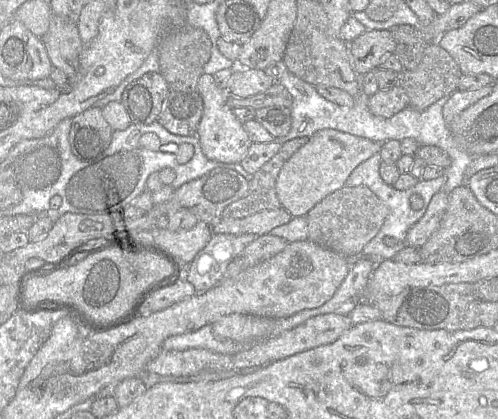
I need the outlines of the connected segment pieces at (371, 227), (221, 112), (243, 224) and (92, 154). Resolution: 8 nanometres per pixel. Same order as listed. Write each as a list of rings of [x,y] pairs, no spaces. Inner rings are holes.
[[[343,186],[308,212],[308,239],[353,260],[362,255],[363,248],[379,232],[388,214],[389,208],[367,186]]]
[[[203,73],[198,81],[198,92],[202,97],[204,108],[202,118],[197,128],[197,137],[203,154],[210,160],[221,163],[240,163],[252,144],[243,123],[233,113],[227,104],[230,96],[220,89],[213,75]]]
[[[285,209],[262,210],[241,219],[221,218],[218,223],[210,226],[213,234],[255,234],[262,236],[278,226],[288,223],[292,215]]]
[[[91,107],[72,118],[69,133],[71,150],[80,161],[94,161],[109,147],[113,132],[102,109]]]

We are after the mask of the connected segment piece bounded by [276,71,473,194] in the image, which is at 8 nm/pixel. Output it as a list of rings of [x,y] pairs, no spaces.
[[[286,71],[278,82],[282,84],[293,97],[293,103],[290,108],[292,124],[289,133],[276,140],[281,144],[284,144],[295,138],[309,138],[322,129],[335,129],[344,133],[367,138],[377,143],[384,143],[388,140],[402,141],[405,138],[413,138],[421,146],[437,146],[447,152],[450,156],[451,164],[446,168],[447,181],[442,190],[449,194],[454,188],[460,187],[464,183],[465,171],[467,166],[473,160],[473,156],[468,154],[457,144],[445,123],[442,110],[444,104],[449,99],[449,96],[442,97],[422,111],[415,110],[408,106],[397,114],[385,118],[375,116],[369,111],[369,96],[362,92],[362,80],[363,76],[360,75],[360,92],[354,97],[354,105],[352,107],[346,107],[323,98],[318,93],[315,86],[305,82],[293,73]]]

